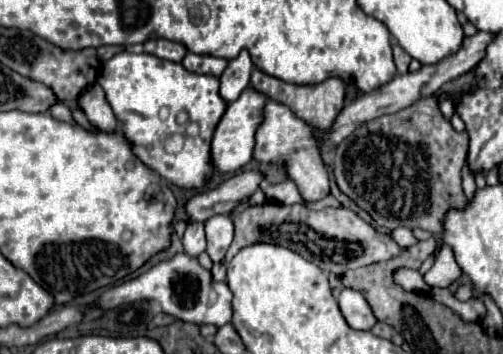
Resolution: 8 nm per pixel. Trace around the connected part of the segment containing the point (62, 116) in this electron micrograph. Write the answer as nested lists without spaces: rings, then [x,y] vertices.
[[[57,102],[57,104],[49,110],[49,114],[51,114],[55,120],[67,122],[67,124],[75,124],[75,120],[73,120],[73,116],[71,116],[71,110],[69,110],[63,102]]]

